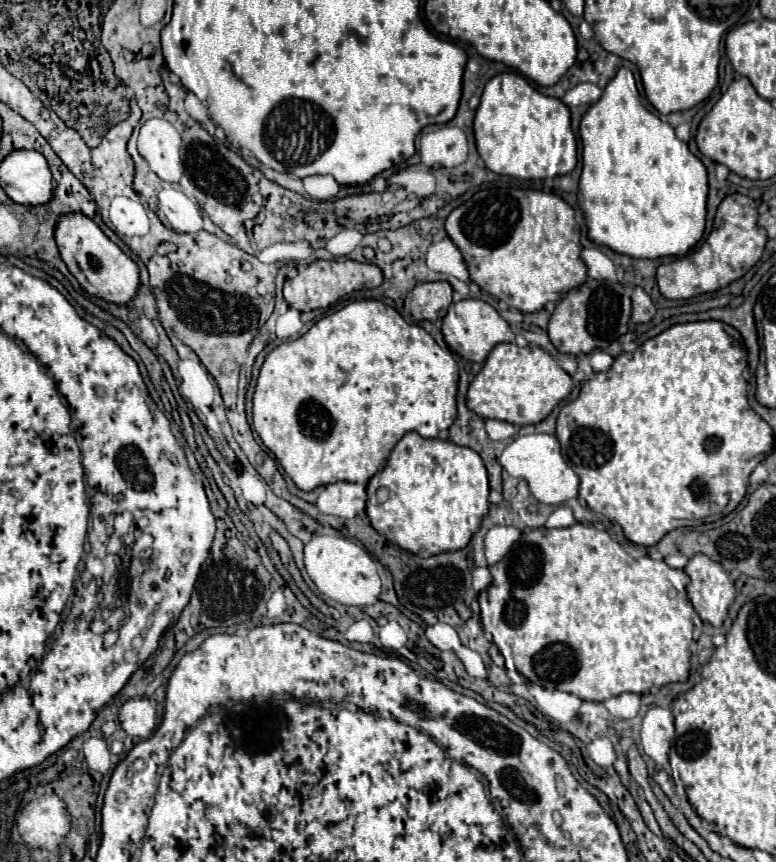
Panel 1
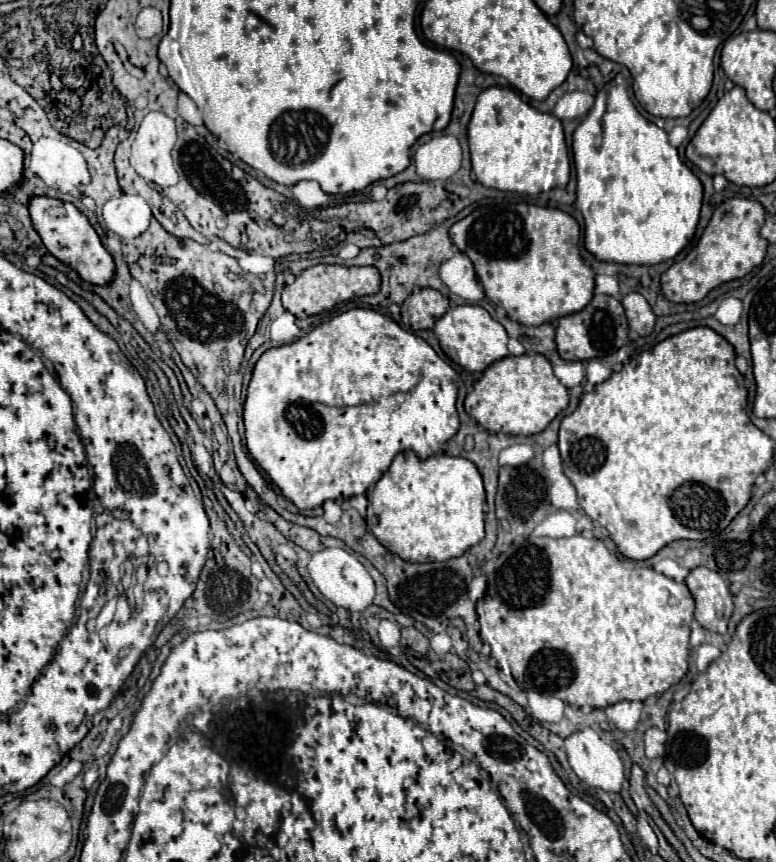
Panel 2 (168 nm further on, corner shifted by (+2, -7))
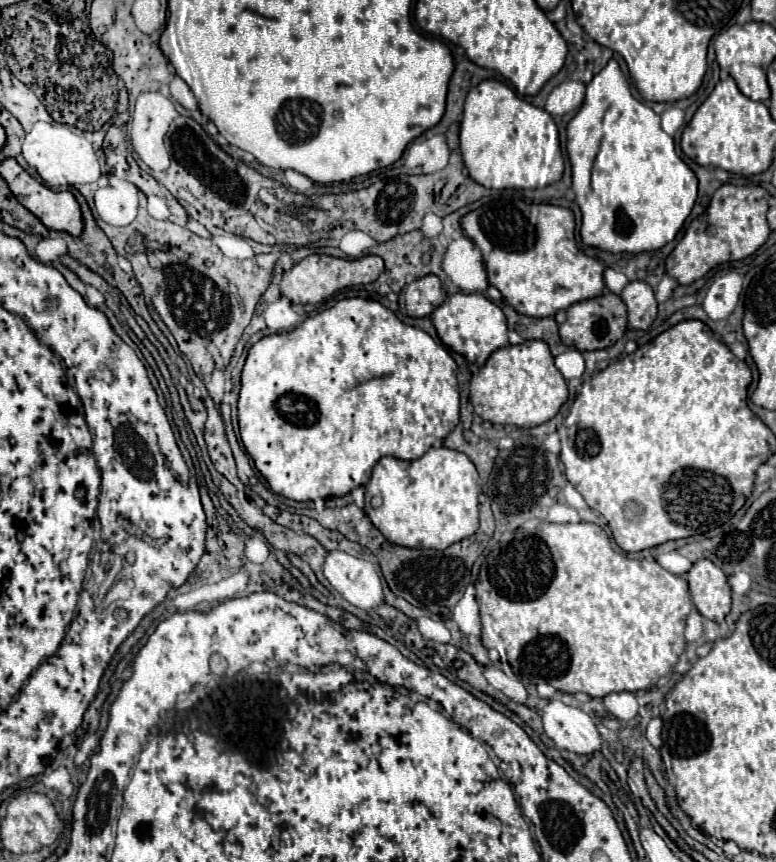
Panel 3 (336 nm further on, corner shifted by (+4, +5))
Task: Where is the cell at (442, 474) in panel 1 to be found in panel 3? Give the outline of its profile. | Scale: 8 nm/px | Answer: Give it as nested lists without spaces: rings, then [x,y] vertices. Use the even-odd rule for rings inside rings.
[[[430,447],[420,459],[404,461],[396,457],[382,457],[366,485],[364,511],[376,529],[390,541],[412,549],[446,549],[478,529],[478,471],[468,455],[448,447]]]

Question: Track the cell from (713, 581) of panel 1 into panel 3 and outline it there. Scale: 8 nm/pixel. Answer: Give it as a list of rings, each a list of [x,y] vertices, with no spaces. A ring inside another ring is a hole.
[[[710,559],[696,561],[686,573],[692,603],[710,621],[722,623],[730,613],[730,585],[724,571]]]

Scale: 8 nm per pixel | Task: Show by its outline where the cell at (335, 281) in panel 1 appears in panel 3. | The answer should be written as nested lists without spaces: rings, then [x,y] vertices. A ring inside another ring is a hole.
[[[308,255],[302,261],[298,261],[288,273],[284,273],[280,289],[292,303],[320,303],[340,289],[374,283],[382,271],[384,271],[384,261],[378,255],[364,255],[360,259],[340,259],[332,255]]]

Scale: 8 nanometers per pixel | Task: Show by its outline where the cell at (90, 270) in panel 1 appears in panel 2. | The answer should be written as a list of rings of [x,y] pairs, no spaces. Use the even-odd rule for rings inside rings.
[[[30,197],[28,203],[32,227],[42,237],[46,249],[60,261],[66,261],[84,281],[104,285],[112,279],[112,255],[102,247],[90,221],[72,205],[52,197]]]

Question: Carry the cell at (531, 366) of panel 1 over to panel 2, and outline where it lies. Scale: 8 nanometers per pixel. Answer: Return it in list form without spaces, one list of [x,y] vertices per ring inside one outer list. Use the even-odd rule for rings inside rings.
[[[526,353],[492,363],[492,367],[488,367],[482,379],[474,385],[474,391],[466,397],[464,407],[466,413],[486,431],[506,435],[536,435],[568,407],[568,389],[556,379],[552,365],[548,359],[544,359],[544,355]]]

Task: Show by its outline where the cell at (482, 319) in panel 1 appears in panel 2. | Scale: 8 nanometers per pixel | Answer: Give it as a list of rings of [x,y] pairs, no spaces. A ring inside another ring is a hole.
[[[458,305],[454,309],[448,309],[436,321],[434,333],[446,357],[464,367],[466,371],[484,371],[494,361],[508,357],[508,335],[504,327],[496,319],[492,319],[484,307],[478,305]]]

